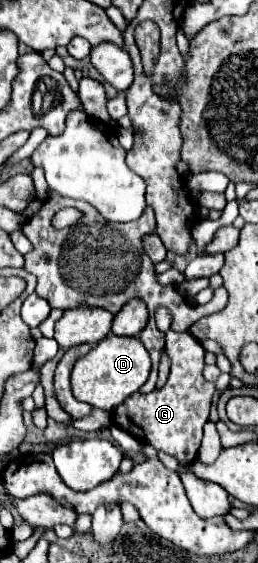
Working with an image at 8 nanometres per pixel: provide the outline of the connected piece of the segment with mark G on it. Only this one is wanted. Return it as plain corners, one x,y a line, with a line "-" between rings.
166,332
166,355
170,359
170,375
162,389
154,389
152,393
132,393
124,405
118,405
112,411
114,423
124,429
126,433
134,435
136,439
152,445
154,449
162,449
174,455
180,463
196,461
200,441
202,441
202,427
210,417
210,405
214,395
214,383
208,383
202,377
206,367
204,363
204,347
188,332

